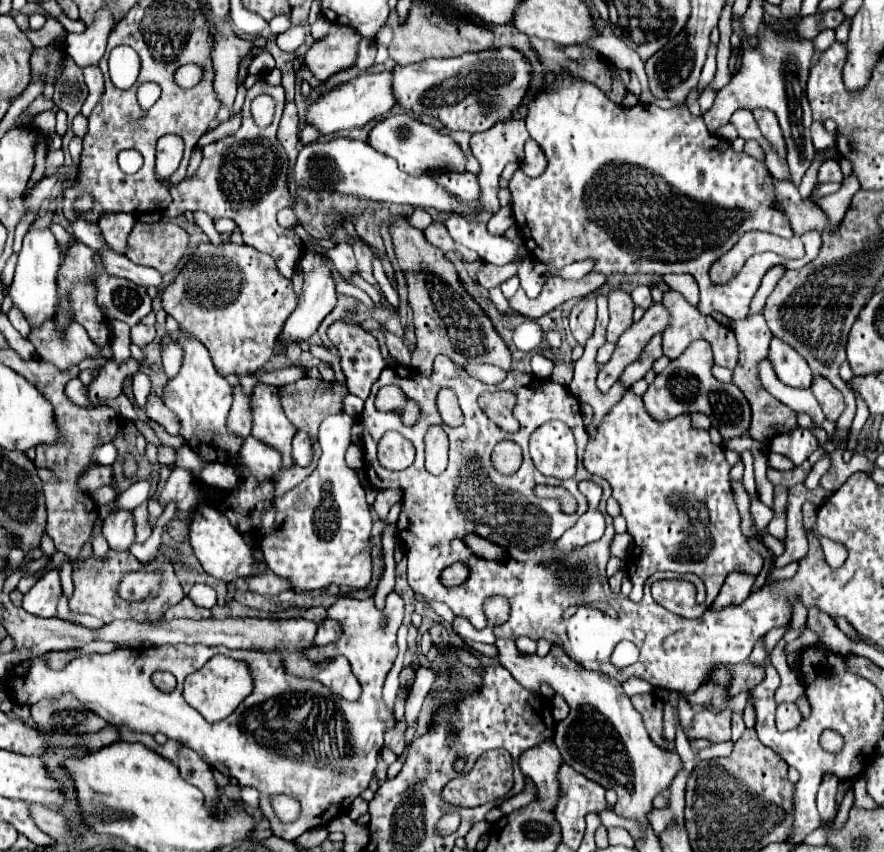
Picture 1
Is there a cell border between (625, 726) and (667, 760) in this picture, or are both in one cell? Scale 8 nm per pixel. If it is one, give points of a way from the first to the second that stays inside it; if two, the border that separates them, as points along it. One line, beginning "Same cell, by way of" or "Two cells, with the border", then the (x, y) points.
Same cell, by way of (640, 746)

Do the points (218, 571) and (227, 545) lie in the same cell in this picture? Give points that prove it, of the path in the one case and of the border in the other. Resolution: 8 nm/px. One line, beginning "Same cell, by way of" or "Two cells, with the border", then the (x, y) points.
Same cell, by way of (220, 550)

